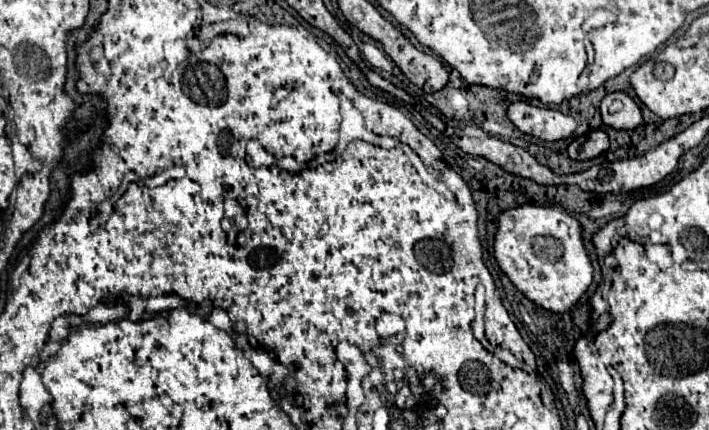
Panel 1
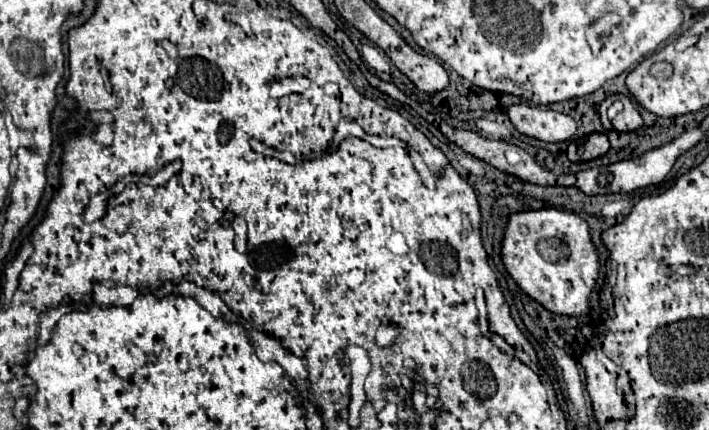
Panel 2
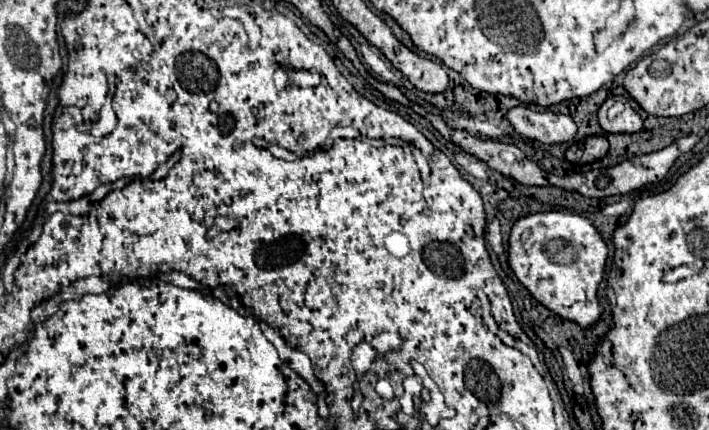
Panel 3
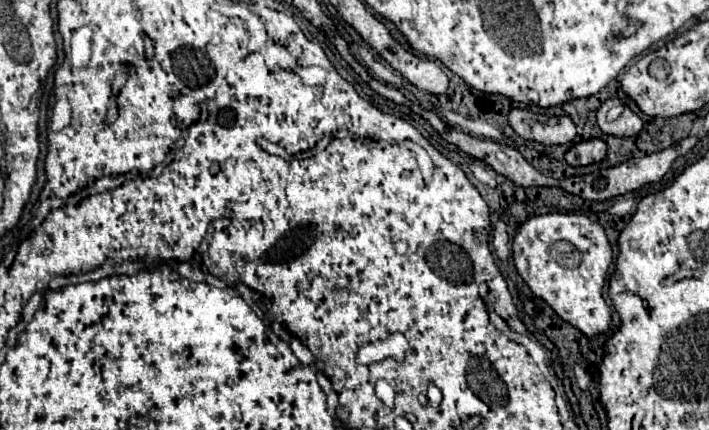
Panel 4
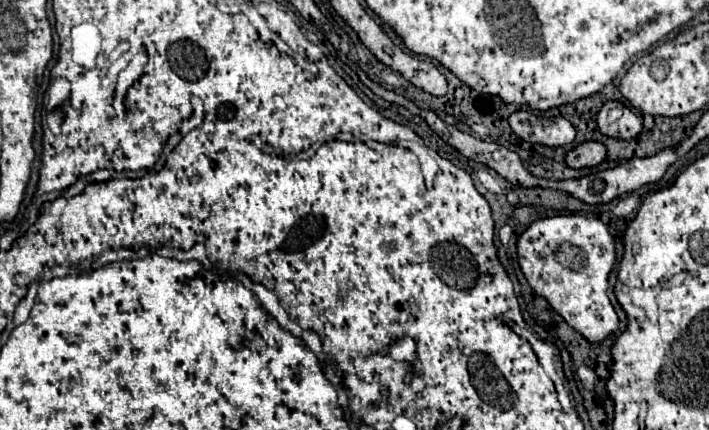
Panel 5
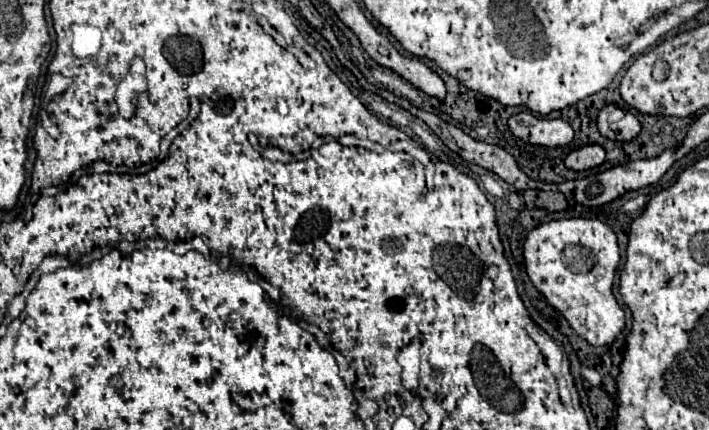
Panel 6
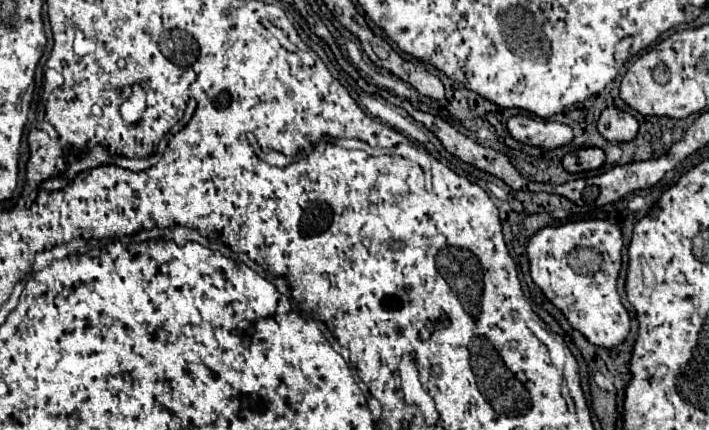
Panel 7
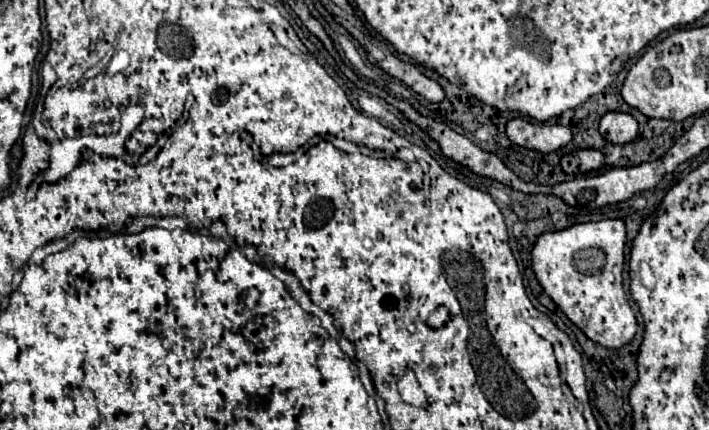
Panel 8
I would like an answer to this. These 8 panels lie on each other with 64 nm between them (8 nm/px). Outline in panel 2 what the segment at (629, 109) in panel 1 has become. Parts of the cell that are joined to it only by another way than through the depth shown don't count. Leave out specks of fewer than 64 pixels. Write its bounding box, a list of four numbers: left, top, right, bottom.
[600,94,642,132]

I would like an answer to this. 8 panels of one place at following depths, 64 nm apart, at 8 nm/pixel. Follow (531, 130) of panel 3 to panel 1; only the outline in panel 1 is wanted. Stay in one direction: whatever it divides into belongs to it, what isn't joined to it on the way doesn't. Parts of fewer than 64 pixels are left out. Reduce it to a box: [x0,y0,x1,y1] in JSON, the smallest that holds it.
[508,102,576,142]

